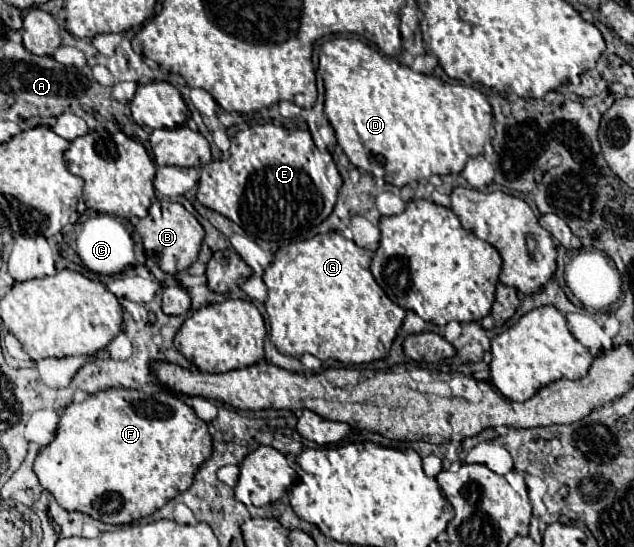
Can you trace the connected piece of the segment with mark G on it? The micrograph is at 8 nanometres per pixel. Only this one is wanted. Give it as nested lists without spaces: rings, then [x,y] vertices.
[[[332,231],[312,239],[282,247],[268,267],[264,283],[268,287],[266,313],[270,319],[270,341],[276,349],[290,357],[310,353],[320,361],[336,359],[344,365],[362,365],[388,357],[392,341],[406,317],[406,311],[392,303],[370,273],[370,251],[358,247],[354,241]]]

